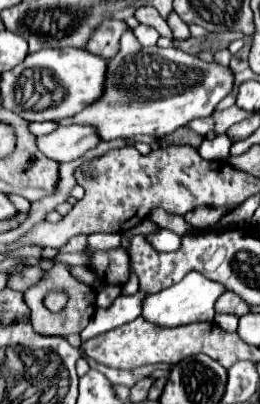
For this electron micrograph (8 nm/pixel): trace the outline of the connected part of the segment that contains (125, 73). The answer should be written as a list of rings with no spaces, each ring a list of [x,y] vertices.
[[[124,31],[120,37],[120,51],[108,59],[104,93],[98,101],[84,107],[80,113],[56,119],[58,125],[90,125],[102,141],[132,135],[162,137],[196,117],[212,115],[214,107],[230,93],[234,75],[230,67],[218,63],[204,63],[194,55],[180,51],[178,47],[142,47],[132,31]]]

